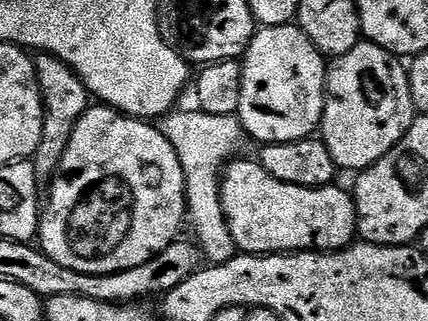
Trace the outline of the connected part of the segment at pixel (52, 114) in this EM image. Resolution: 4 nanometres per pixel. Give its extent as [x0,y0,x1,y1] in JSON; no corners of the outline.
[31,53,91,181]

